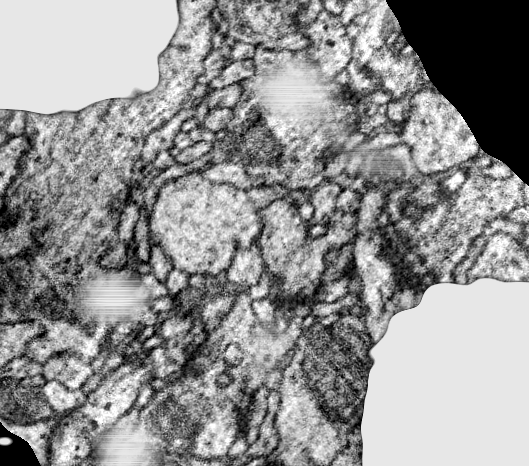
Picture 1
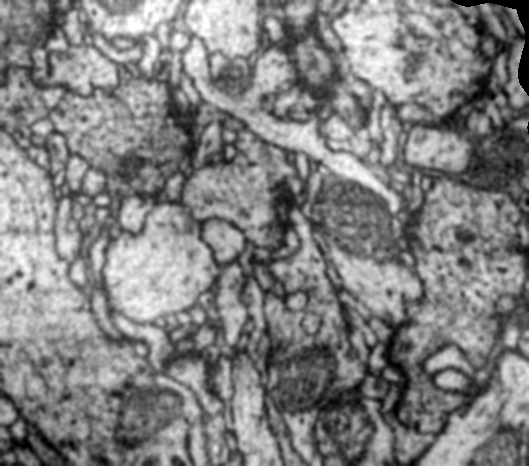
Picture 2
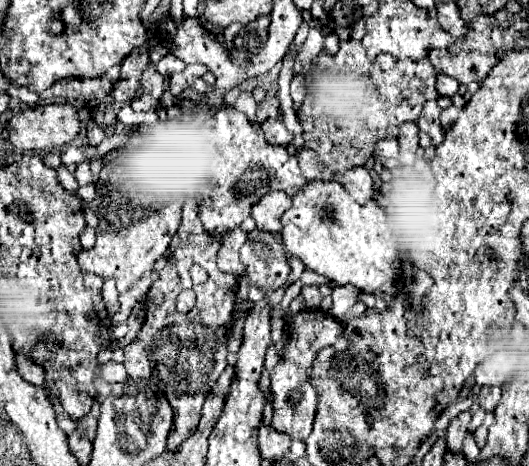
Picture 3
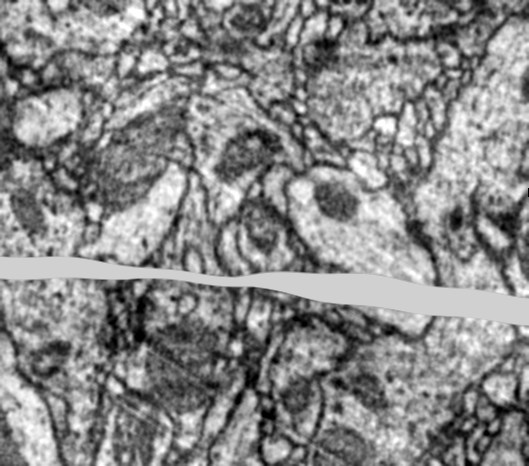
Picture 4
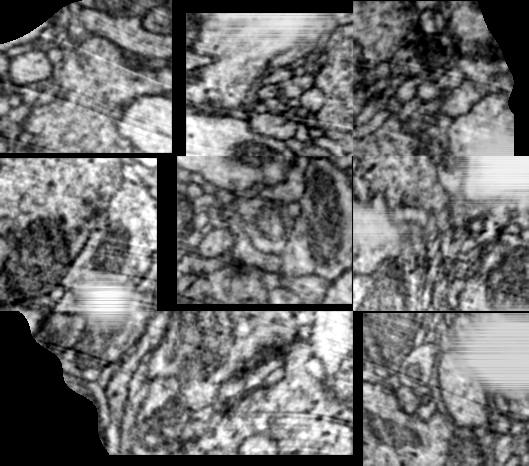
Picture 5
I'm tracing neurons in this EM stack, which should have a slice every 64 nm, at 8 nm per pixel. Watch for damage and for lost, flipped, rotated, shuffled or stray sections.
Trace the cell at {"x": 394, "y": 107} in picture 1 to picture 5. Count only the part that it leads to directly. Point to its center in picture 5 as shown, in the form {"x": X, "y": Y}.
{"x": 452, "y": 79}

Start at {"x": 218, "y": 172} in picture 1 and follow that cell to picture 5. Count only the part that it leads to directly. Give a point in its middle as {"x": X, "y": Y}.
{"x": 263, "y": 125}

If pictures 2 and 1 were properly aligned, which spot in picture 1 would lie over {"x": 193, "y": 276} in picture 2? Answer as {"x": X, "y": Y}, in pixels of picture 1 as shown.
{"x": 200, "y": 256}

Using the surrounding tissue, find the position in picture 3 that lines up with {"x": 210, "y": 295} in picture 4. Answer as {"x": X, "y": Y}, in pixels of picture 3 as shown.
{"x": 210, "y": 291}

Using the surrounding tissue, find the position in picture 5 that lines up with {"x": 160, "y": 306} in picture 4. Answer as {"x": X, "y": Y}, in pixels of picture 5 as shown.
{"x": 258, "y": 337}

